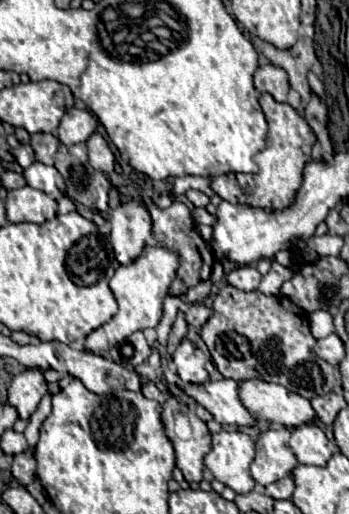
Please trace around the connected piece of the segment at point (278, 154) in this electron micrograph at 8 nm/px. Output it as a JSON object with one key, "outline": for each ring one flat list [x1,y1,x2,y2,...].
{"outline":[[266,92,260,94,260,106,268,122,266,148,258,158,256,174,224,174,212,180,212,190,226,202,232,204,248,204,252,208,262,208,266,212,280,212,294,204,296,192,302,184,302,172,306,162,310,160,312,144,316,142,316,134,308,126,308,122,290,106,272,100]]}

